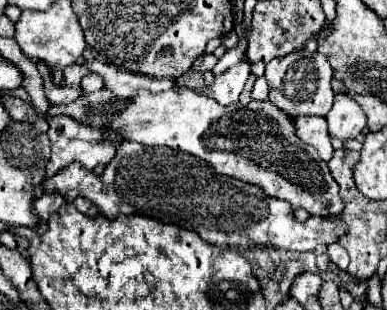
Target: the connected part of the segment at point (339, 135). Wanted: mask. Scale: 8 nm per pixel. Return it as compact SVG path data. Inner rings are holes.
M338 93L334 97L334 105L326 115L326 121L330 137L340 141L356 139L366 127L366 115L362 107L358 107L358 103L354 103L354 99L346 93Z

